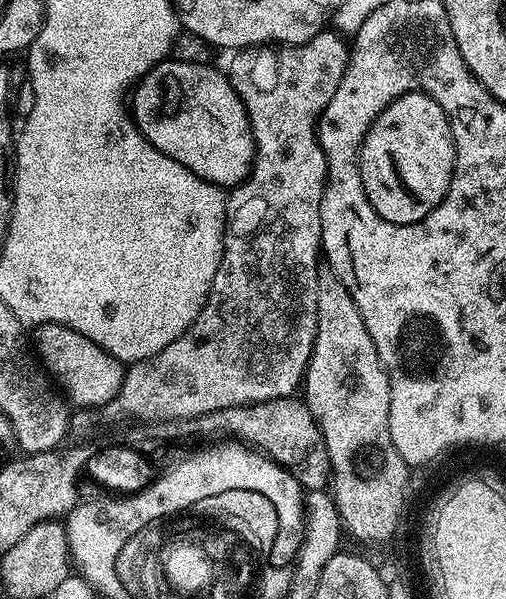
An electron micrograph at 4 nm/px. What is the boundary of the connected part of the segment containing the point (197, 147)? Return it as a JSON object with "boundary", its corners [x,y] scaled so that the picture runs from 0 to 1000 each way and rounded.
{"boundary":[[[344,95],[324,98],[267,140],[255,165],[255,185],[267,200],[267,210],[314,250],[316,260],[342,262],[342,269],[389,289],[389,295],[429,312],[462,316],[496,290],[504,269],[504,230],[496,220],[496,204],[455,130],[443,120],[439,125],[425,109],[360,105]]]}

